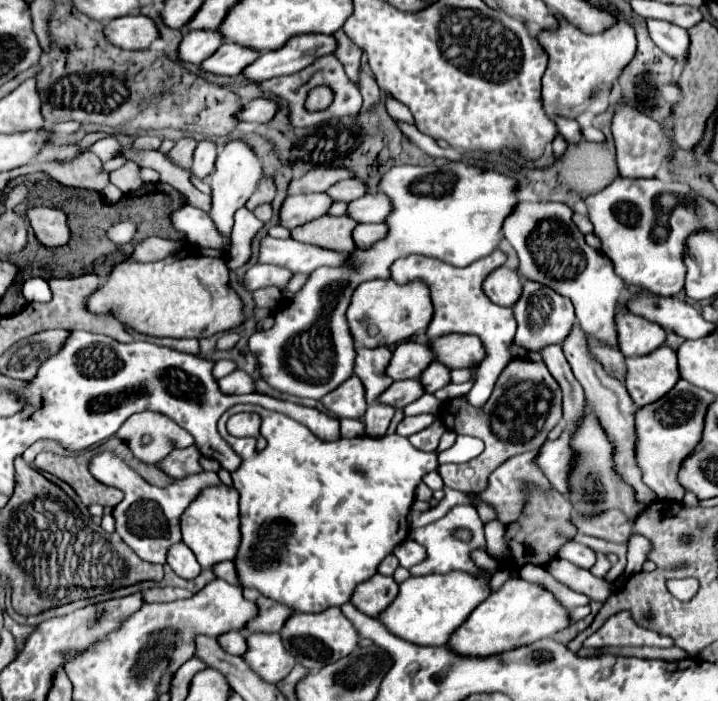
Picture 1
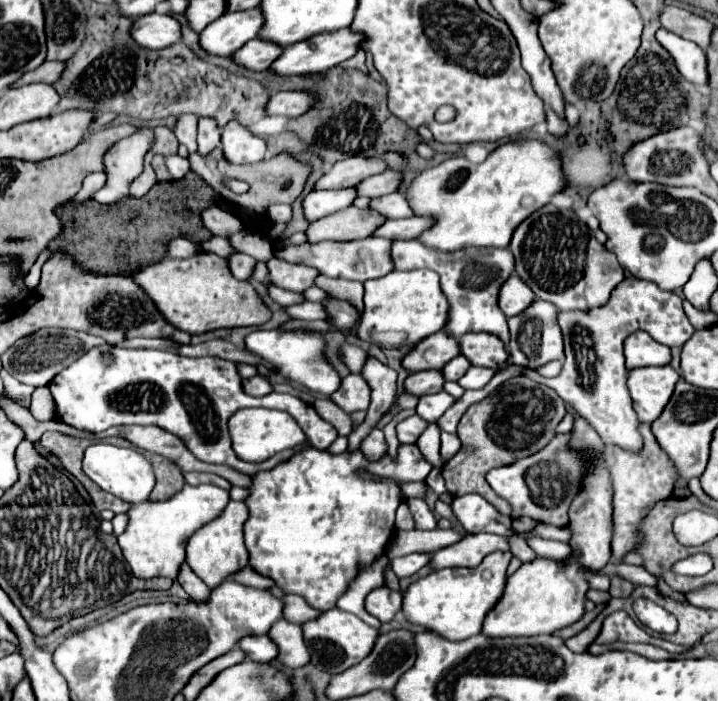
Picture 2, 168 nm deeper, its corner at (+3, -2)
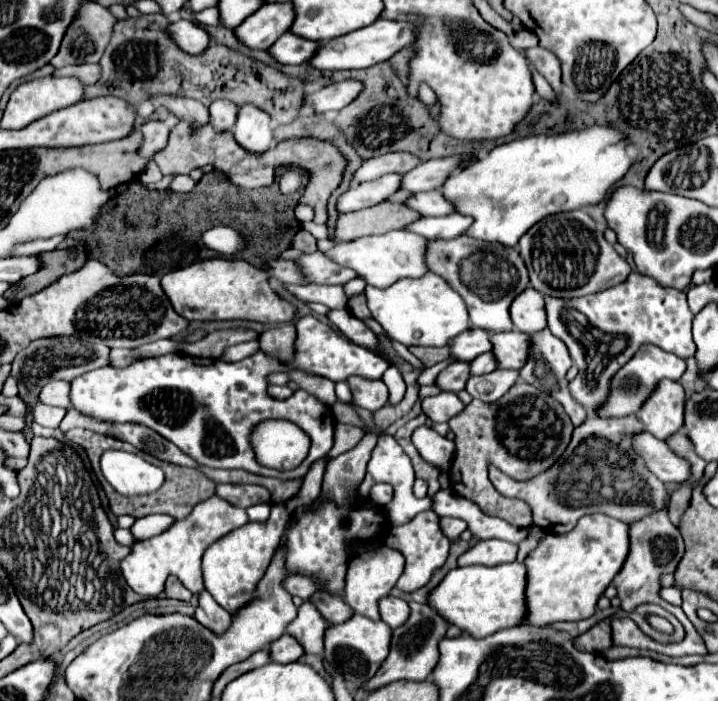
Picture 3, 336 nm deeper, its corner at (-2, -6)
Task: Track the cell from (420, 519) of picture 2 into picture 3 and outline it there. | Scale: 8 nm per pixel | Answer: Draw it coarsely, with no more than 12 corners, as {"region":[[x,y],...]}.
{"region":[[434,510],[392,528],[386,544],[404,554],[398,588],[422,588],[448,556]]}

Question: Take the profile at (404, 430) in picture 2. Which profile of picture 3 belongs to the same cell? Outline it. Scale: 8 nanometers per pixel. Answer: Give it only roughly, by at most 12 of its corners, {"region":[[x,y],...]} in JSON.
{"region":[[418,426],[412,444],[426,462],[448,470],[454,442]]}

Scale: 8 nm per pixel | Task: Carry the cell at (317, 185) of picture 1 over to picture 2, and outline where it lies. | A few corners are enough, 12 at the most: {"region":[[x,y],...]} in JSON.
{"region":[[381,158],[337,162],[317,190],[351,188],[387,170]]}

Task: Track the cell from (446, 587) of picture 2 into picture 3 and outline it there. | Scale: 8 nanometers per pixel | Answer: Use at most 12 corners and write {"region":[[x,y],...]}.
{"region":[[526,566],[450,570],[428,606],[472,638],[520,624]]}

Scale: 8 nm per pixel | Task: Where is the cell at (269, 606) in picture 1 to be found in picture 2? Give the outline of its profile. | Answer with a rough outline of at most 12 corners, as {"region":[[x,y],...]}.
{"region":[[303,596],[283,598],[283,616],[289,622],[315,620],[321,610],[307,606]]}

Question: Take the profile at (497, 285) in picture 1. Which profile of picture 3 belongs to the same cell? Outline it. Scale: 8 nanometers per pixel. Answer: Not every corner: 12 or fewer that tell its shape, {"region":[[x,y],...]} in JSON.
{"region":[[520,292],[510,306],[516,330],[524,334],[546,326],[542,294]]}

